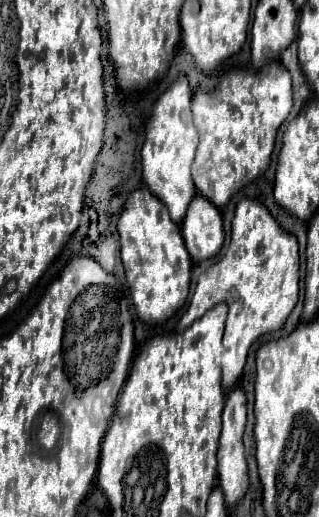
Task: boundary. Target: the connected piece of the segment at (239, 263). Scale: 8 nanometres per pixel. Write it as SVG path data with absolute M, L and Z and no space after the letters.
M241 200L237 204L235 218L233 218L233 236L231 236L229 250L217 264L213 264L199 278L193 300L187 306L185 314L181 316L177 332L187 330L187 326L193 324L193 318L201 318L215 304L227 302L229 316L227 316L227 330L225 330L225 336L223 336L223 346L225 346L225 354L227 354L227 356L223 356L223 388L231 390L235 386L235 382L239 380L243 368L245 368L251 344L267 332L281 330L285 320L289 318L291 310L295 308L297 300L299 300L299 244L297 244L297 238L289 232L283 232L279 228L277 220L269 214L269 210L261 202Z

